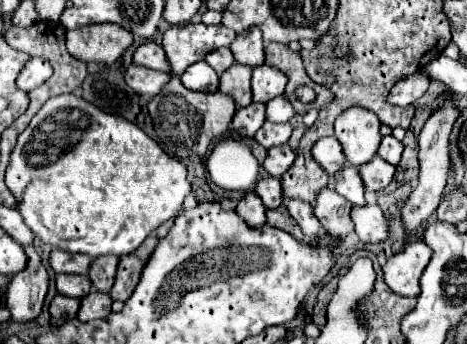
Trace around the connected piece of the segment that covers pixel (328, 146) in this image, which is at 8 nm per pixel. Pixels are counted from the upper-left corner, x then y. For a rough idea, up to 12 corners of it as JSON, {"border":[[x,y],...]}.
{"border":[[334,137],[318,139],[312,155],[328,175],[346,163]]}

